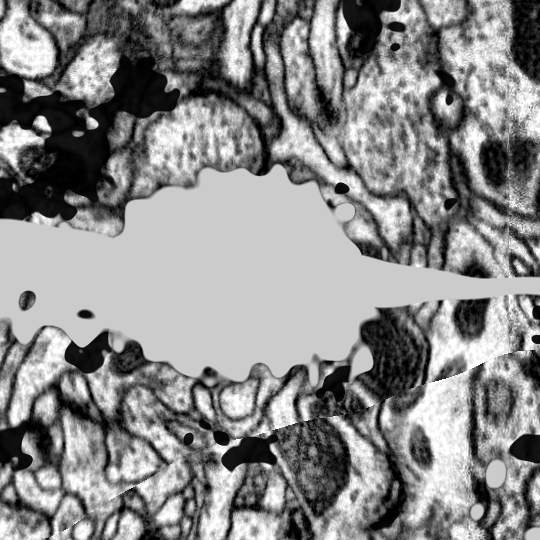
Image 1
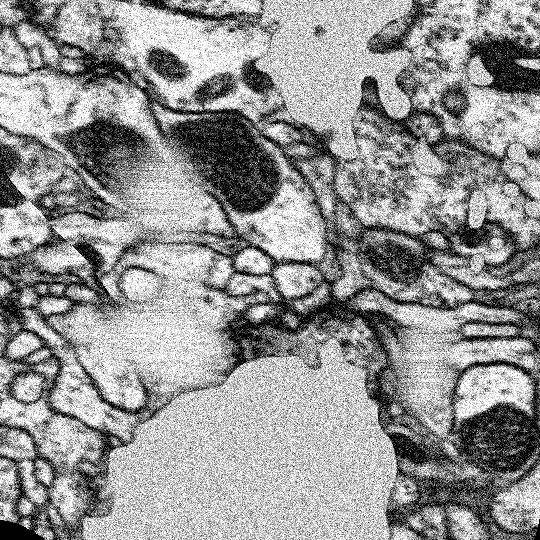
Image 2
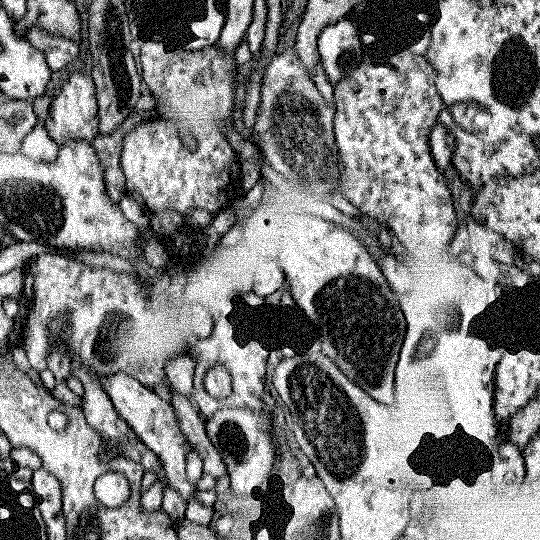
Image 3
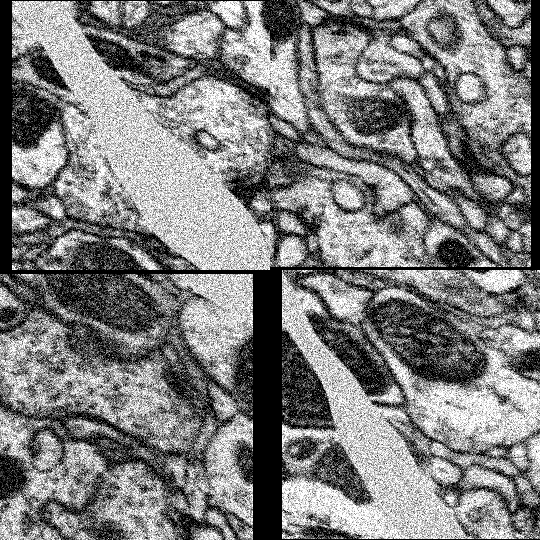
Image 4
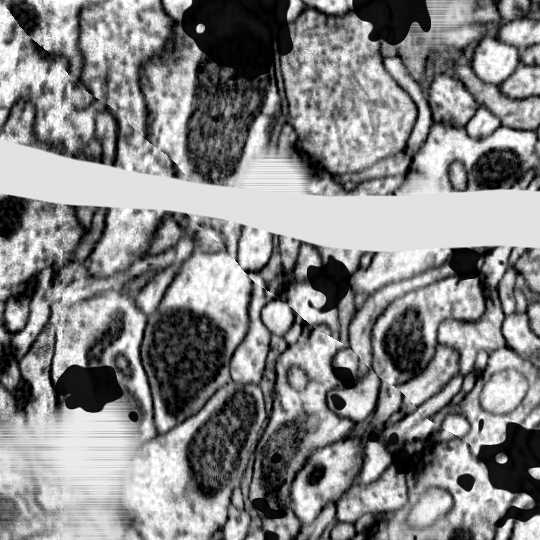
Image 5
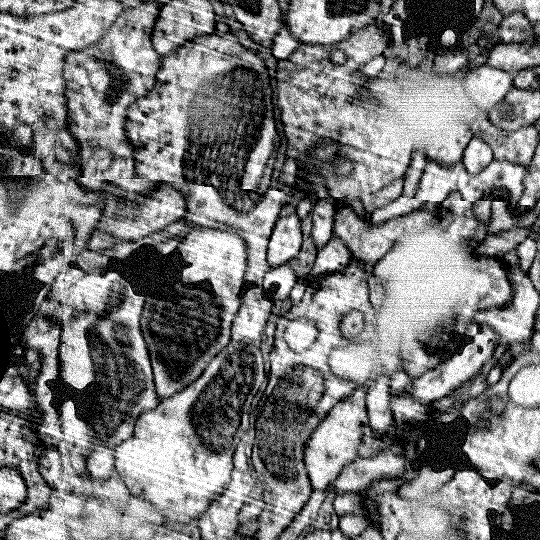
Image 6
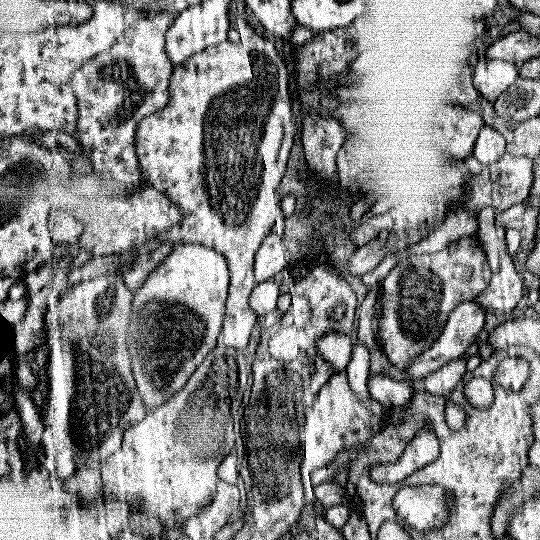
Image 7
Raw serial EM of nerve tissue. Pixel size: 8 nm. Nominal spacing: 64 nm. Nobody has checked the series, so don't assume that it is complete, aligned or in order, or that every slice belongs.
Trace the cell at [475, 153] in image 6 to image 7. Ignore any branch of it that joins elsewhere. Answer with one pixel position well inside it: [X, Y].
[490, 147]

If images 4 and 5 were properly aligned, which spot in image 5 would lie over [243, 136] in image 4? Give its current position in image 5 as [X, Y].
[354, 146]

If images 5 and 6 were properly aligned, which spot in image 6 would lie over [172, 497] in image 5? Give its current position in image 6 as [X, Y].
[175, 463]

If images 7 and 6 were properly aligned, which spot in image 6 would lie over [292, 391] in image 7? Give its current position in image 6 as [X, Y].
[304, 378]

